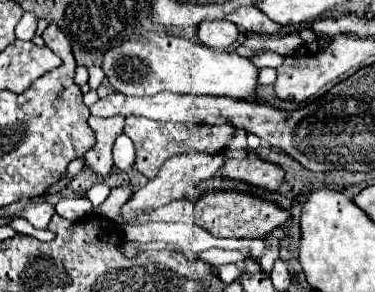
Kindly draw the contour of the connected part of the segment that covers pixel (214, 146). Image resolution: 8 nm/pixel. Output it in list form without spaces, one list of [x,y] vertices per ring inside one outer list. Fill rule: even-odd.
[[[128,116],[124,126],[124,134],[136,146],[136,170],[146,178],[154,178],[158,174],[160,164],[164,164],[172,156],[190,154],[190,152],[206,152],[206,154],[222,152],[228,140],[234,136],[234,132],[236,128],[230,124],[206,126],[198,122],[162,122],[162,120],[150,120],[144,116]]]

